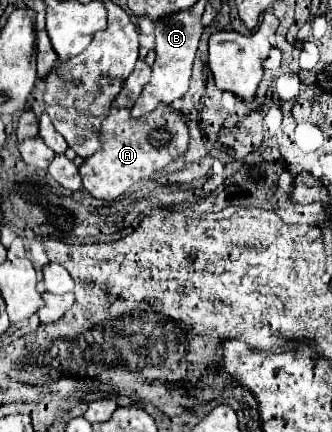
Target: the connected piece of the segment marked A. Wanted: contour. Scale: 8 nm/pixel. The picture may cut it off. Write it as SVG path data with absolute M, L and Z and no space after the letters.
M138 60L134 72L128 76L120 94L112 102L112 110L106 122L102 122L102 148L94 152L90 158L86 158L80 166L82 184L94 198L116 200L132 184L164 170L168 164L176 162L188 150L188 124L170 106L160 106L142 118L130 116L130 110L136 102L136 94L142 92L150 74L152 68L146 64L146 60Z

